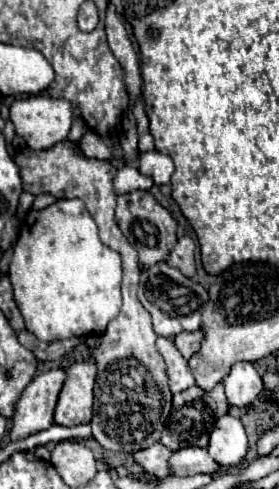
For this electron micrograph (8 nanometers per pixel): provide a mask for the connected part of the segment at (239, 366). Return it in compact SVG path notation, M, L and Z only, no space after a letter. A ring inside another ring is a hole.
M237 362L223 384L229 404L237 408L247 408L263 392L263 380L251 362Z

